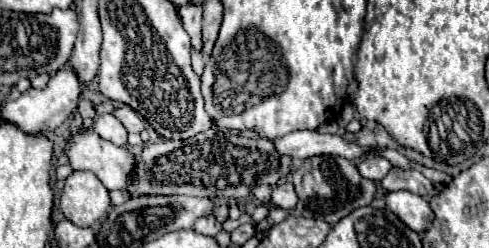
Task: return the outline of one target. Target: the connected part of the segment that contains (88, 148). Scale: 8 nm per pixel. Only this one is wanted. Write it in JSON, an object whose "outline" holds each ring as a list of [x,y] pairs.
{"outline":[[[79,126],[79,130],[65,140],[65,144],[67,144],[65,156],[69,158],[69,166],[73,170],[91,170],[103,182],[103,186],[107,190],[127,192],[129,176],[131,176],[131,170],[133,170],[133,164],[135,164],[135,158],[131,156],[131,152],[127,148],[119,148],[119,146],[103,140],[91,128],[83,128],[83,126]]]}

